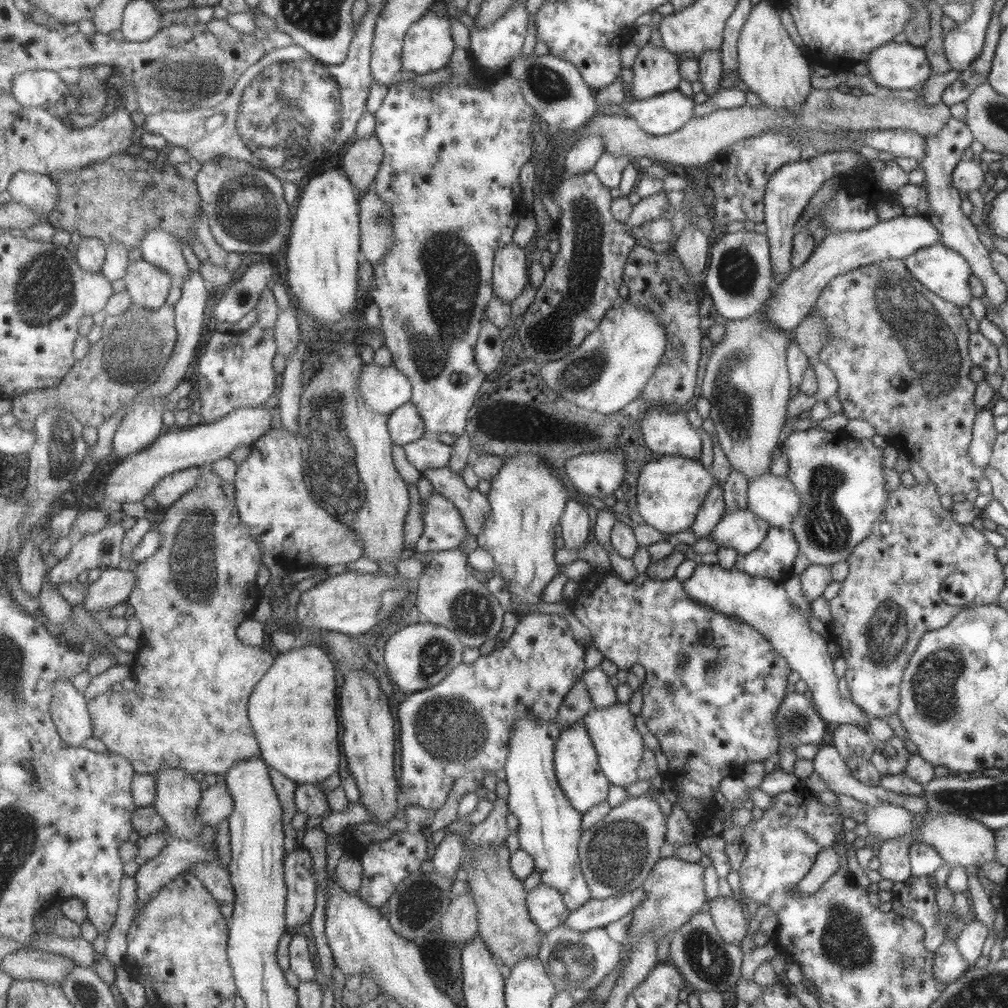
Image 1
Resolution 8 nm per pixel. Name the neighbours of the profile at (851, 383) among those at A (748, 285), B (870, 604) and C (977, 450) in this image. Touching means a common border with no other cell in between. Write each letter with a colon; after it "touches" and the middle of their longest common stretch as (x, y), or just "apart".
A: apart
B: touches (934, 487)
C: touches (969, 442)

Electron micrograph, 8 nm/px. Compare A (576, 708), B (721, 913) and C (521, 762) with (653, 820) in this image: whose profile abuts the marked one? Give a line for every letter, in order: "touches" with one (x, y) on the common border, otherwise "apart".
A: apart
B: apart
C: touches (580, 867)

